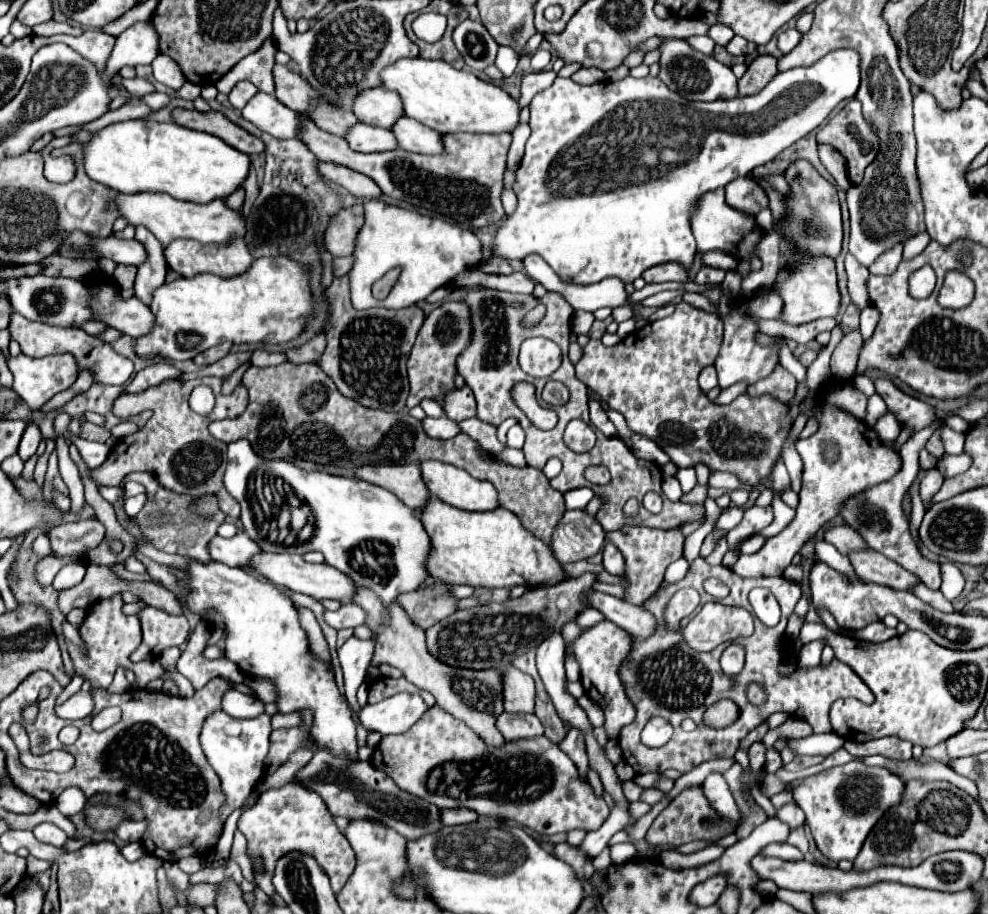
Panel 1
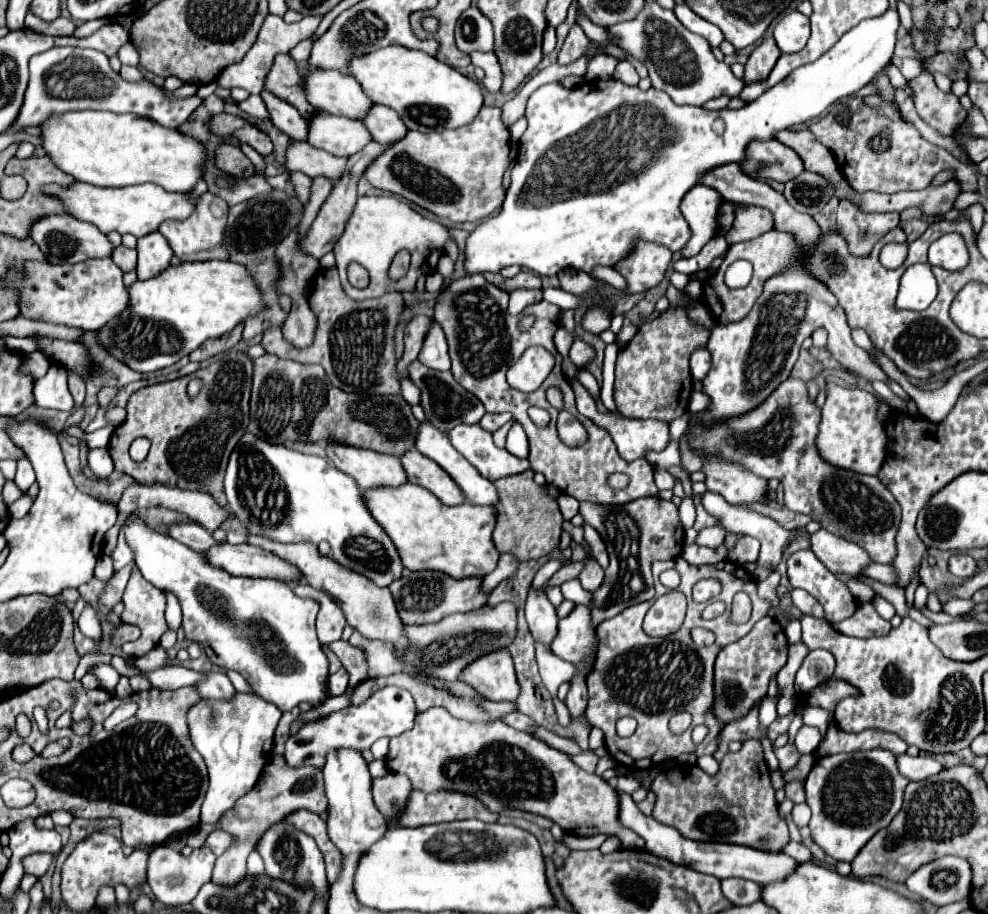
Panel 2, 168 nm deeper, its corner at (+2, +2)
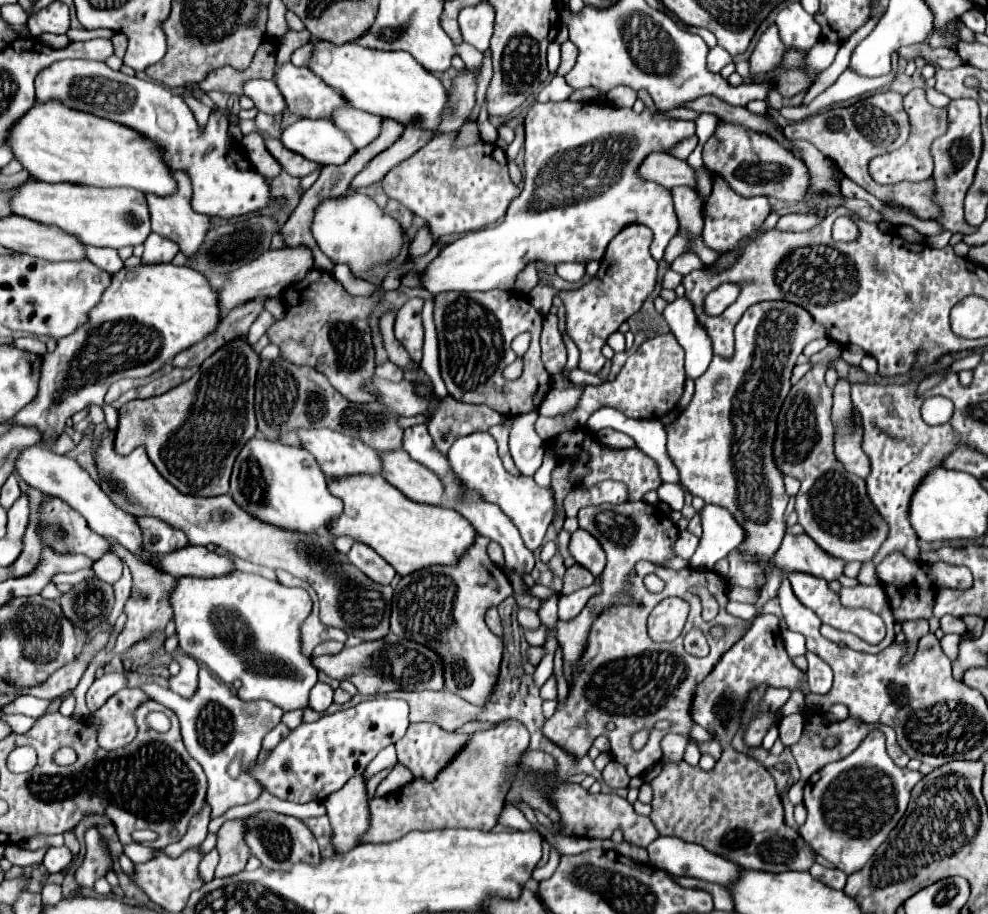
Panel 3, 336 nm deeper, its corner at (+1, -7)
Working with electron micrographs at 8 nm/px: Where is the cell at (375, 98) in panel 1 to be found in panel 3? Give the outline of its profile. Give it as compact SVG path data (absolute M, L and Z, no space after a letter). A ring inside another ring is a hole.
M293 64L277 66L275 82L287 102L287 108L299 118L331 120L333 110L347 106L345 98L309 68L297 68Z

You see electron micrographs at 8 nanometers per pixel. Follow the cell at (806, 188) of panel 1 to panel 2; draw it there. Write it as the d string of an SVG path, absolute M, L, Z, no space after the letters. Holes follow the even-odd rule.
M776 139L750 143L744 163L738 165L748 177L770 177L780 183L786 183L804 171L802 159Z

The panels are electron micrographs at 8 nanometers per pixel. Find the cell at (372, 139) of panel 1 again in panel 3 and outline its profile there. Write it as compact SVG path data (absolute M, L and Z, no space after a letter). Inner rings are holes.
M297 120L283 130L281 142L321 166L345 164L357 152L349 136L331 120Z

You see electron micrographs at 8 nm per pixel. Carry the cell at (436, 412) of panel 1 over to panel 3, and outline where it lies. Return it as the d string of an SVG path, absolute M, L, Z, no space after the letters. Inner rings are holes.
M385 362L385 364L377 366L377 378L385 378L385 380L391 380L391 382L401 382L403 372L393 362Z

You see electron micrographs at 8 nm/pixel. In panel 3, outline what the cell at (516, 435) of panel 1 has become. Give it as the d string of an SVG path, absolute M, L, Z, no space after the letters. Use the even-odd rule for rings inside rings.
M531 412L529 416L515 416L513 426L509 430L509 450L513 462L517 470L521 470L521 474L525 476L535 474L545 454L545 442L539 438L539 434L533 428L535 420L537 420L535 412Z

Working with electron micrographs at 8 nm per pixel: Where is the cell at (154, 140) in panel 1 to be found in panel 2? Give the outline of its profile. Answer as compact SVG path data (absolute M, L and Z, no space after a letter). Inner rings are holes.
M68 111L50 115L40 125L42 147L52 163L76 181L96 187L126 187L156 183L166 191L188 193L194 189L204 169L204 147L200 141L166 129L132 113L116 115L110 111Z

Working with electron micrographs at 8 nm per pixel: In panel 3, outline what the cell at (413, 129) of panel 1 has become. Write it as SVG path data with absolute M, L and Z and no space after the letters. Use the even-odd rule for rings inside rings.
M345 106L335 112L333 122L339 128L345 128L347 136L353 140L353 144L357 144L357 148L365 148L381 134L385 118L357 110L353 106Z

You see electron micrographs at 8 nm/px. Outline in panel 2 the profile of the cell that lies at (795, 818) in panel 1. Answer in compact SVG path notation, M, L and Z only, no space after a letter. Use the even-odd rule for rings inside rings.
M800 779L786 783L786 797L790 797L794 803L804 803L804 783Z

